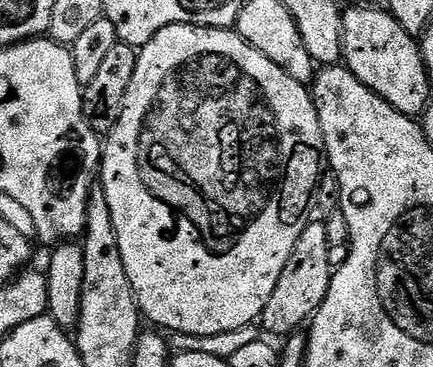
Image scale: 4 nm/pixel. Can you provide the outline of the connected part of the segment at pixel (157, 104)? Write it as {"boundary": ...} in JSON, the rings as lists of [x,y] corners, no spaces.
{"boundary":[[[171,26],[162,28],[154,40],[139,47],[134,80],[130,80],[130,92],[126,92],[122,116],[118,116],[118,124],[103,143],[98,174],[104,177],[102,185],[110,204],[118,248],[122,251],[122,264],[126,264],[126,276],[130,276],[130,288],[141,315],[147,321],[149,318],[156,325],[153,327],[161,331],[190,336],[218,336],[218,332],[234,332],[234,328],[253,325],[263,315],[278,284],[278,276],[282,276],[282,268],[286,268],[286,260],[290,260],[290,252],[294,252],[298,236],[302,236],[310,221],[308,209],[314,206],[314,195],[325,162],[324,137],[316,120],[316,101],[312,99],[309,87],[294,80],[294,76],[286,76],[274,60],[266,60],[266,56],[241,38],[235,29]]]}

